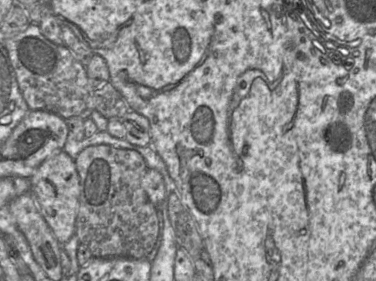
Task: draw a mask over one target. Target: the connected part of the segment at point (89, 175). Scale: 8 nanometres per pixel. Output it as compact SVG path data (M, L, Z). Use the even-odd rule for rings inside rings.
M99 144L84 148L74 160L81 183L79 209L76 217L76 230L74 235L79 238L81 244L84 244L88 247L93 257L95 258L146 259L146 257L153 251L153 248L155 247L155 244L160 235L160 218L157 207L150 202L144 189L141 186L141 179L148 168L144 158L134 150L116 148L106 144Z

